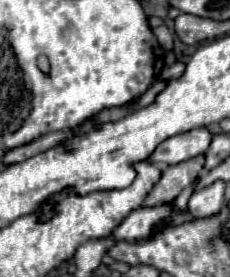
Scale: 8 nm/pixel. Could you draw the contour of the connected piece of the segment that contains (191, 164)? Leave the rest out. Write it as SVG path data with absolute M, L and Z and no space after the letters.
M204 156L190 158L186 162L164 168L160 182L146 196L144 206L160 206L160 204L174 202L176 196L200 176L202 166L204 166Z

